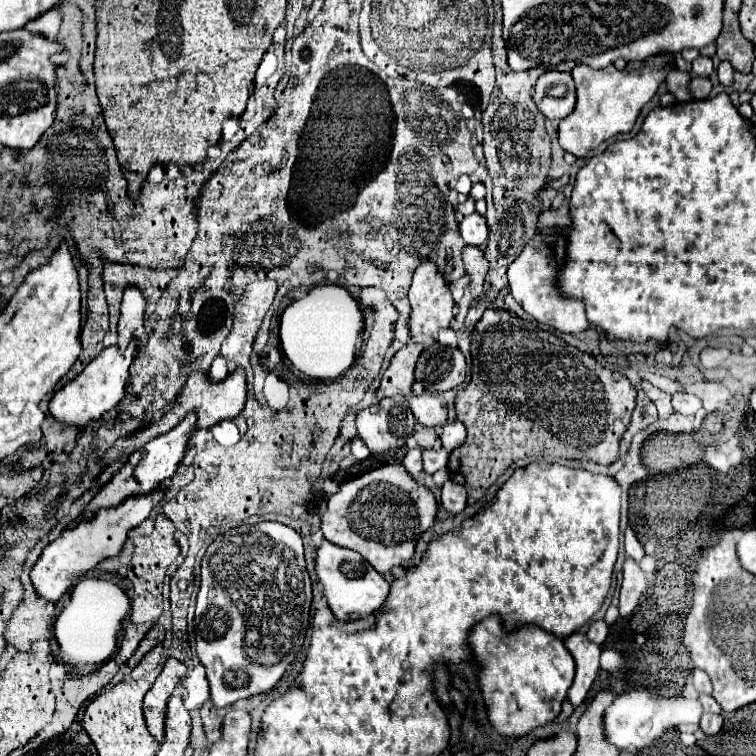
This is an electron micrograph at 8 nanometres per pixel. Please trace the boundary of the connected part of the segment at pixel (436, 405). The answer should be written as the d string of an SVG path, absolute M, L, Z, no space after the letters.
M424 392L422 396L412 396L410 410L416 422L424 426L442 426L446 422L446 402L440 394Z

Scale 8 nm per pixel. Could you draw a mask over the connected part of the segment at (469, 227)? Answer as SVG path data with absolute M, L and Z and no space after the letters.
M470 214L460 222L460 236L464 238L466 244L470 246L482 246L488 238L488 226L486 218L480 214Z

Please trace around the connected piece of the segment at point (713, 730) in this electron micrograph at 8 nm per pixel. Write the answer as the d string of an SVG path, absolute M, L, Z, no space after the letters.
M704 714L700 720L700 730L708 736L718 734L722 728L722 714Z

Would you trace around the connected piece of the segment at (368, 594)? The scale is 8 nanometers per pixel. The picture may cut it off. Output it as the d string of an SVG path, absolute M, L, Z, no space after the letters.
M324 540L316 550L316 574L324 584L324 596L330 610L342 622L354 622L372 616L382 608L390 594L390 584L384 580L384 576L380 576L358 552L340 548L336 544L330 544L328 540Z

